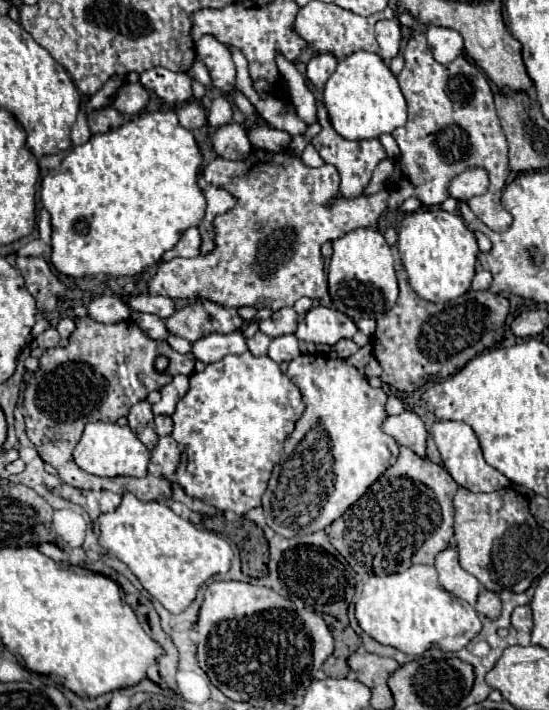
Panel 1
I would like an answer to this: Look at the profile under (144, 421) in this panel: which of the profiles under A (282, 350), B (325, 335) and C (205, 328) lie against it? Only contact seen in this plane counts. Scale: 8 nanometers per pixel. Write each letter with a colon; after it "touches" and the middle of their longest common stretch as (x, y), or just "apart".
A: apart
B: apart
C: apart

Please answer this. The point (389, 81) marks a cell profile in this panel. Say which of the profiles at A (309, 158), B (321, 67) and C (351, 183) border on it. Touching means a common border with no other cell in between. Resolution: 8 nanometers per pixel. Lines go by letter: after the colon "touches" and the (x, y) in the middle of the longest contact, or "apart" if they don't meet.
A: apart
B: touches (331, 73)
C: touches (339, 133)

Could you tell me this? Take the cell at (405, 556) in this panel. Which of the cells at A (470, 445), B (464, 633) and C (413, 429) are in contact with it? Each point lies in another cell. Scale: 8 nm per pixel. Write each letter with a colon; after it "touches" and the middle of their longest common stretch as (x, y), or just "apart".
A: touches (450, 475)
B: touches (399, 571)
C: touches (412, 450)

